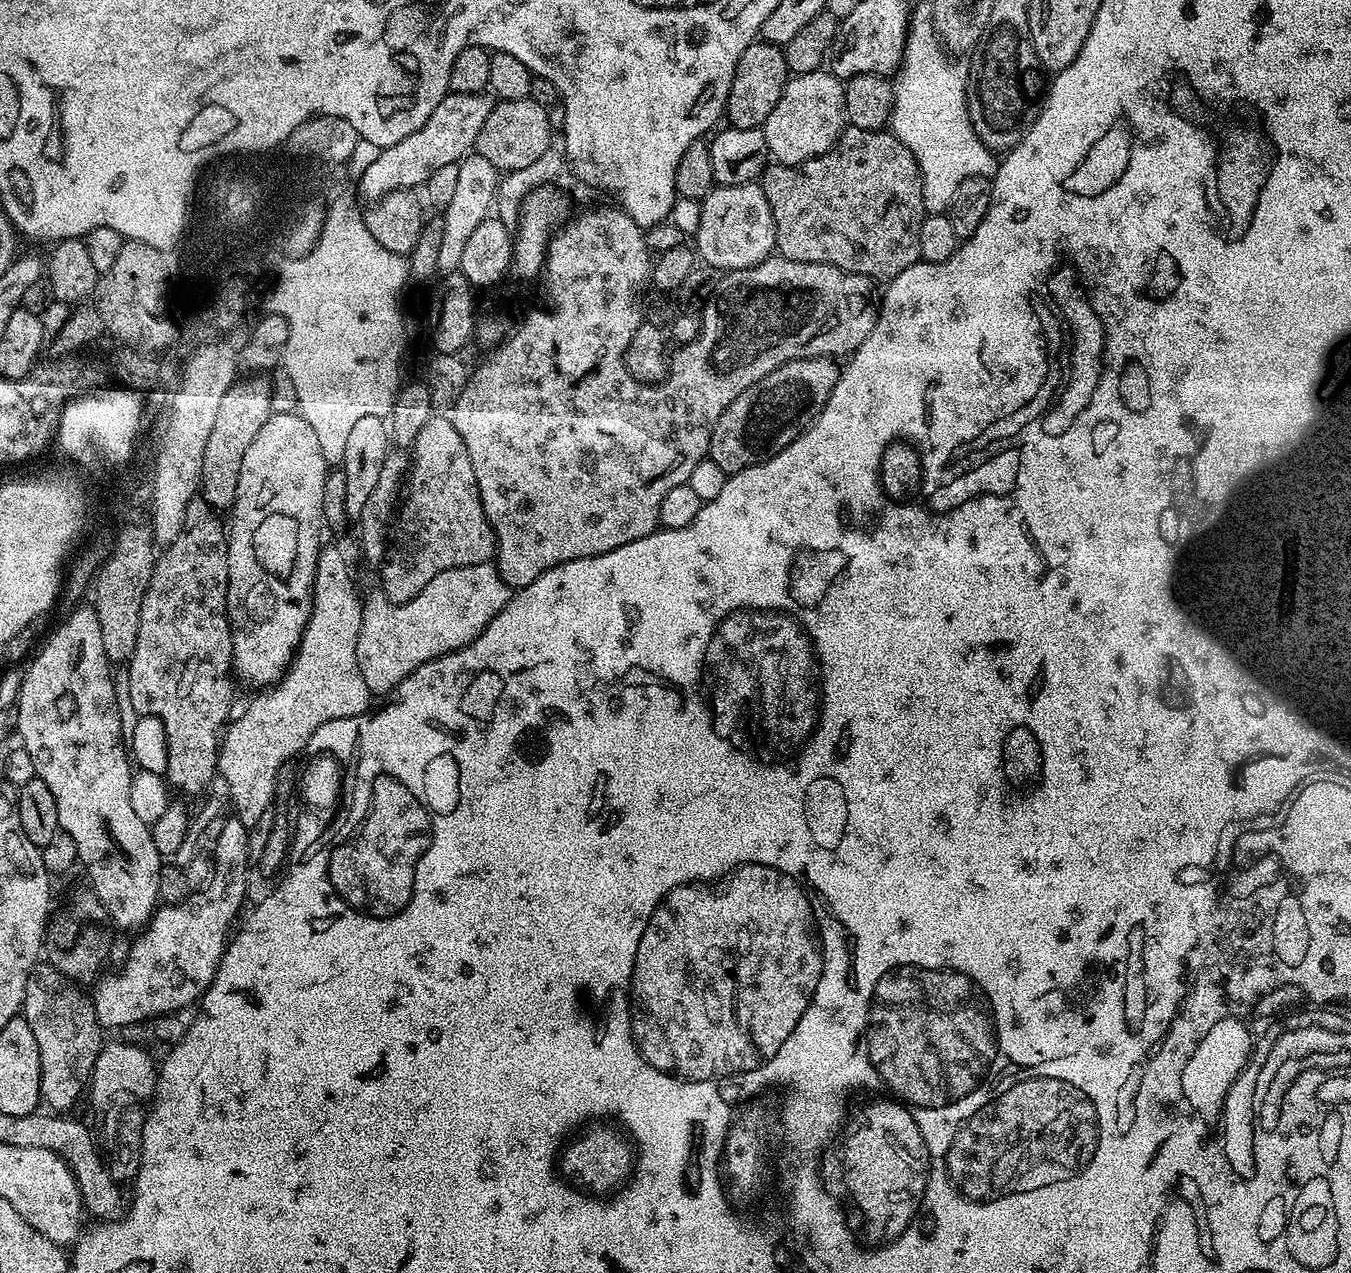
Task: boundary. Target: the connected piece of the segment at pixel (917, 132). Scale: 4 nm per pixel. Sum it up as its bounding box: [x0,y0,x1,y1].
[890,3,998,214]

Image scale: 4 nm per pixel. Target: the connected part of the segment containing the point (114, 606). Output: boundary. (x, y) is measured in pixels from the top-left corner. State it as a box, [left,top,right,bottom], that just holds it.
[94,523,158,662]

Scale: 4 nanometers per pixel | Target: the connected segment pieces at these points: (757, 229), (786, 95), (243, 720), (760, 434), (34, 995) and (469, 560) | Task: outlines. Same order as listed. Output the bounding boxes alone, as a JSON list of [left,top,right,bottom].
[[694,183,776,273],[762,70,846,164],[219,546,370,784],[707,354,841,474],[22,962,102,1114],[378,415,496,604]]

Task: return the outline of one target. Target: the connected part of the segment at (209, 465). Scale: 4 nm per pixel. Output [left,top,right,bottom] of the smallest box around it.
[202,374,274,510]

